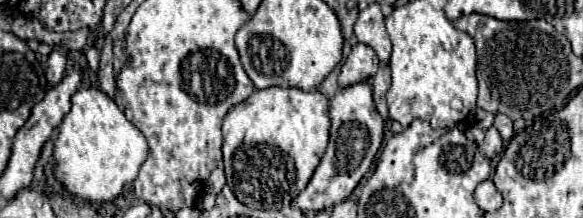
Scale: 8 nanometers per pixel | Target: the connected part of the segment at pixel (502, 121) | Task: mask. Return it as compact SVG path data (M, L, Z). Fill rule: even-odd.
M497 114L497 116L495 116L495 124L493 124L493 126L499 130L499 134L501 134L503 142L507 144L507 142L511 140L511 136L513 136L513 122L511 122L511 118L509 118L509 116L505 116L505 114Z

